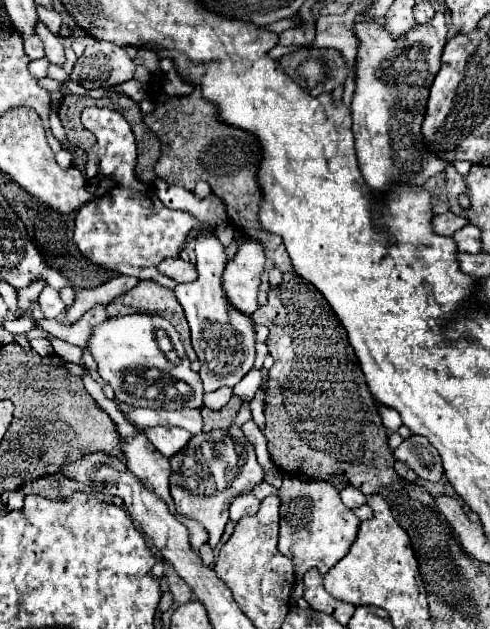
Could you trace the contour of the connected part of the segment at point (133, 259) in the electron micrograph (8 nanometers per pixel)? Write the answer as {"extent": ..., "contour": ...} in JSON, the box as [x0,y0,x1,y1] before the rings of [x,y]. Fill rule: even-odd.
{"extent":[73,107,199,267],"contour":[[[87,107],[81,121],[97,139],[97,145],[87,149],[87,169],[103,171],[115,181],[115,185],[103,197],[87,201],[77,211],[73,241],[79,251],[83,255],[93,255],[93,263],[99,265],[131,263],[137,267],[149,267],[167,257],[179,257],[181,245],[189,233],[199,231],[199,221],[185,211],[167,209],[157,199],[153,185],[137,181],[133,173],[137,163],[137,145],[125,117],[113,109]]]}

